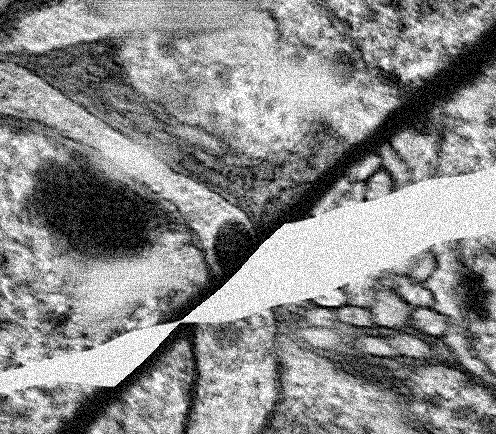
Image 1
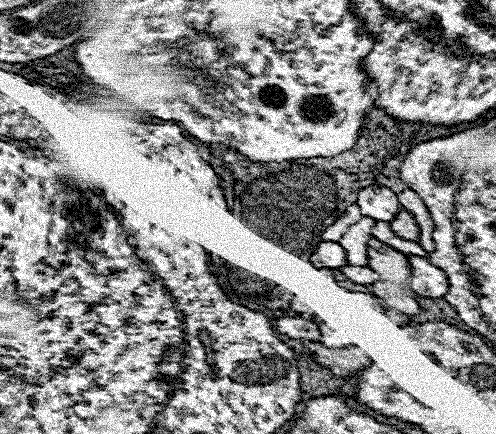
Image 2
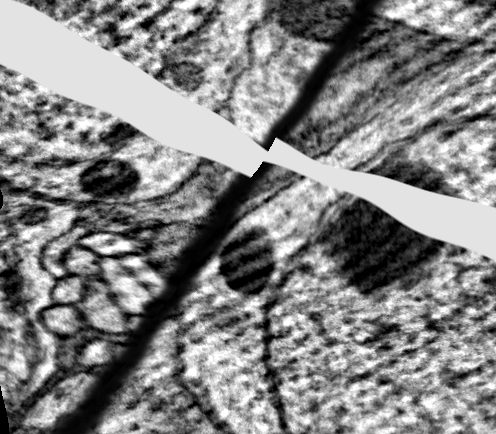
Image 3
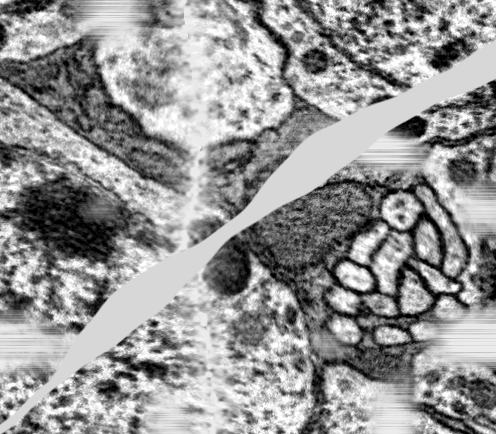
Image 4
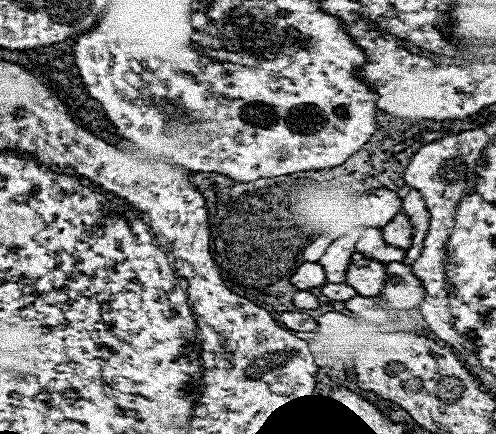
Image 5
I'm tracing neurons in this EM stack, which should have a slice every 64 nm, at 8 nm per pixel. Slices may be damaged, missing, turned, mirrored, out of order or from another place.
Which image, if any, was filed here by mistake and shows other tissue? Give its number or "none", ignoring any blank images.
none

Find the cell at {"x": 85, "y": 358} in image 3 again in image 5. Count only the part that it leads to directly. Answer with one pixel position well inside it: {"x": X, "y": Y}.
{"x": 366, "y": 309}

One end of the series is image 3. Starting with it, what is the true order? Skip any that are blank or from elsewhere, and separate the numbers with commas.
3, 1, 4, 2, 5

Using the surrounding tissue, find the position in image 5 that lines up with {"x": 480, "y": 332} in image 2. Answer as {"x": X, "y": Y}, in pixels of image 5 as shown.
{"x": 452, "y": 343}

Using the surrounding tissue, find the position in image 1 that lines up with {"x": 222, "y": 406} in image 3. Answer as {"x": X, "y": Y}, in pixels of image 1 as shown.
{"x": 241, "y": 430}

